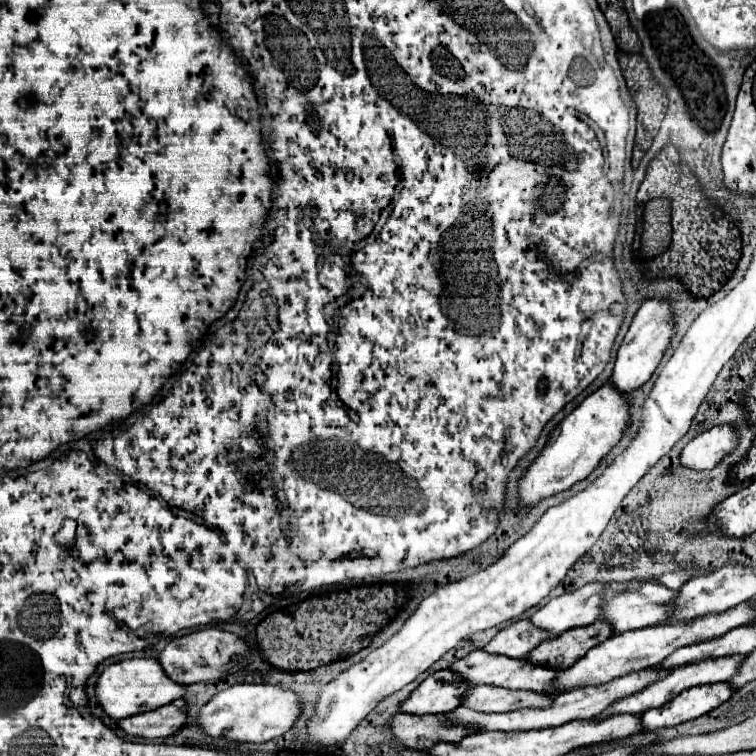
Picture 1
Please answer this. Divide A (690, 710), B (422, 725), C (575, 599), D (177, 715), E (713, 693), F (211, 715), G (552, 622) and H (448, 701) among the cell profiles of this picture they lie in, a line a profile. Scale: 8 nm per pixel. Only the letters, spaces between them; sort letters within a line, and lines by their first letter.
A E
B
C G
D
F
H

